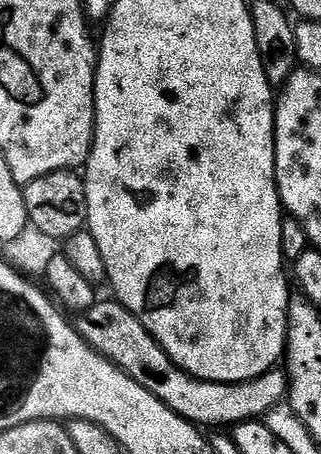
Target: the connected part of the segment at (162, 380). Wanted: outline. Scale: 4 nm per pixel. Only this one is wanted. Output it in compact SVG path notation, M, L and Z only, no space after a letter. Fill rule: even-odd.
M113 298L99 299L86 312L77 313L76 327L79 334L90 343L90 347L97 350L105 360L112 361L121 372L126 374L129 380L135 380L137 384L144 386L144 390L148 390L148 394L160 398L160 402L164 406L168 406L168 410L180 414L189 424L195 426L207 424L210 430L218 430L223 427L221 424L233 426L245 424L248 420L262 420L273 408L278 407L287 399L290 390L289 379L285 371L282 370L271 370L254 380L245 380L239 384L208 382L207 380L198 380L195 376L189 376L184 369L178 368L168 353L152 339L146 327L136 318L136 314L129 312L123 304Z

